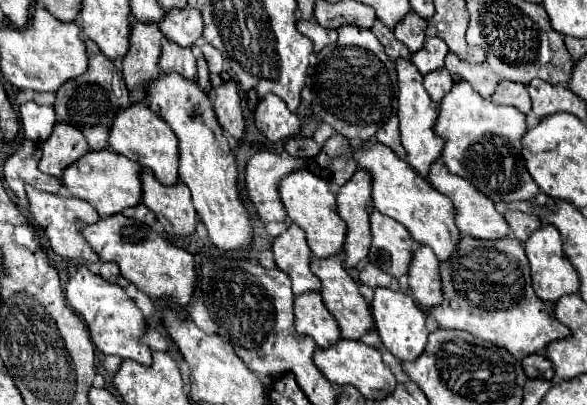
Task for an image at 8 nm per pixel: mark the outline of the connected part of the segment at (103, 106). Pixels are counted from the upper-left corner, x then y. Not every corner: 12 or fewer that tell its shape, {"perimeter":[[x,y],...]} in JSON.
{"perimeter":[[91,39],[89,67],[59,87],[55,113],[107,147],[129,105],[123,73]]}

